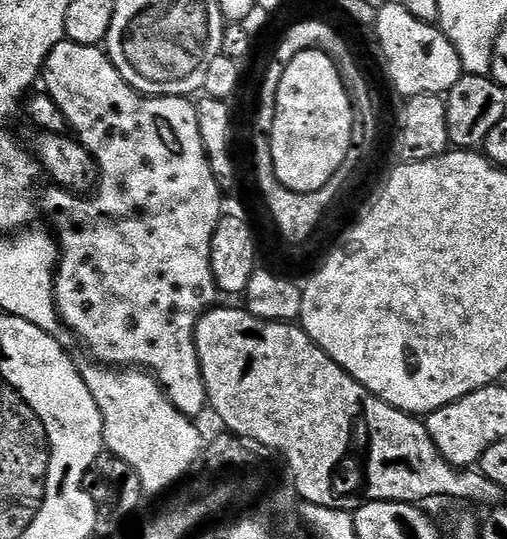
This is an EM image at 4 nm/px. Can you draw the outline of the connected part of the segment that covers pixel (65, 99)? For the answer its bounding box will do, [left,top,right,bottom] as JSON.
[40,39,224,418]

